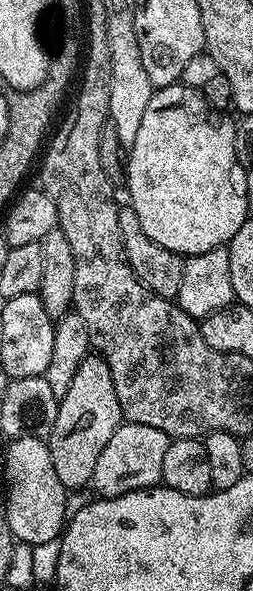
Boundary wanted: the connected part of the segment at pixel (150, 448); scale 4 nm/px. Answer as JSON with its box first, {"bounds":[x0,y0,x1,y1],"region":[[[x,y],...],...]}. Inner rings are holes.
{"bounds":[91,423,170,498],"region":[[[121,423],[115,434],[111,434],[107,446],[103,446],[103,454],[99,454],[99,462],[95,462],[91,488],[97,491],[98,497],[108,498],[137,492],[140,488],[160,485],[163,458],[167,455],[167,446],[170,442],[170,436],[163,434],[163,430],[155,430],[155,426]]]}

